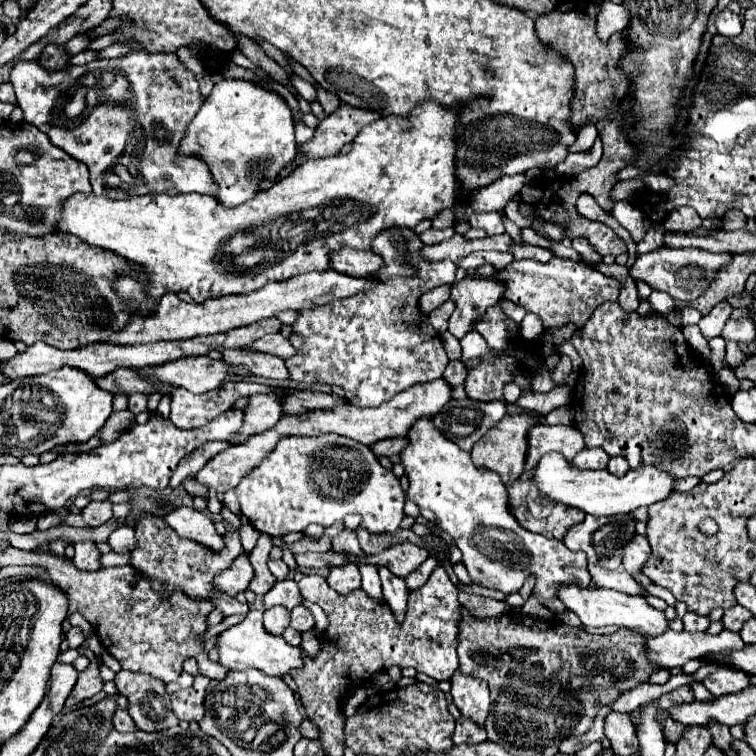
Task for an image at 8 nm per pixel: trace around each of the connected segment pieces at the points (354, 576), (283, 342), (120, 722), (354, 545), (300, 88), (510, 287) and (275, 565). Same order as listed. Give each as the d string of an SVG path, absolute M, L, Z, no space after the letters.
M352 563L346 567L334 567L334 569L330 569L326 581L334 591L350 593L350 591L360 587L360 571Z
M276 333L276 335L264 335L256 343L252 343L250 349L252 351L260 351L260 353L268 353L268 355L276 355L276 357L282 357L282 359L288 359L288 357L294 355L294 347L280 333Z
M116 707L116 711L114 711L114 729L118 729L118 731L122 731L122 733L130 733L130 731L136 731L136 727L134 727L134 721L130 719L130 715L128 715L128 711L126 709L122 709L122 707Z
M344 529L340 535L336 535L336 539L332 539L332 543L334 543L334 549L332 551L354 553L354 555L360 555L362 553L362 549L358 545L356 531L352 531L352 529Z
M295 73L290 77L290 82L296 88L299 95L301 95L305 100L310 103L317 100L316 89L309 82L303 80Z
M552 257L548 263L538 263L534 259L514 261L512 265L504 267L504 271L496 271L492 277L504 283L502 299L512 299L512 303L522 305L526 311L538 315L548 329L562 327L566 323L584 327L600 303L616 301L620 293L620 281L606 277L598 269L592 269L584 263L562 257Z
M268 559L268 569L276 575L276 579L278 581L282 581L282 579L286 579L286 575L288 575L288 567L286 567L286 563L280 559L280 561L274 561L274 559Z

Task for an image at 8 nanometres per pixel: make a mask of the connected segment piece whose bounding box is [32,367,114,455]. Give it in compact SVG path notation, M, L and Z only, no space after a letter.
M62 367L38 377L32 377L32 383L42 385L44 389L48 389L56 399L58 399L58 411L64 415L60 427L56 429L56 433L48 439L44 439L42 443L36 445L34 453L42 455L50 449L54 449L56 445L66 445L66 443L86 443L94 433L98 433L106 419L112 413L112 399L114 395L108 391L100 391L94 383L94 379L90 375L86 375L84 371L72 369L72 367Z

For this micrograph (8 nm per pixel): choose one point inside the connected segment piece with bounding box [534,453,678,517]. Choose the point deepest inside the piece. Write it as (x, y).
(599, 493)

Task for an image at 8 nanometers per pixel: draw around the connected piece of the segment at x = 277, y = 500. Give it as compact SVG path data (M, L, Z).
M340 435L320 437L282 437L276 449L236 487L236 495L242 505L242 513L250 519L252 527L270 537L282 537L292 531L304 531L310 523L330 527L334 521L342 521L344 515L360 515L362 527L370 533L392 533L400 527L404 517L404 491L392 471L384 469L370 447L356 443Z

